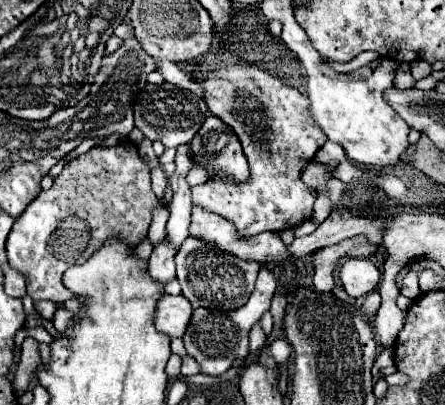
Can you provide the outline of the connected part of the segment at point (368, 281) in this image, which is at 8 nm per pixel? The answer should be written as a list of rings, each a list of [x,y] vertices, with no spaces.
[[[348,259],[338,273],[344,291],[358,299],[374,291],[380,283],[380,269],[368,259]]]

